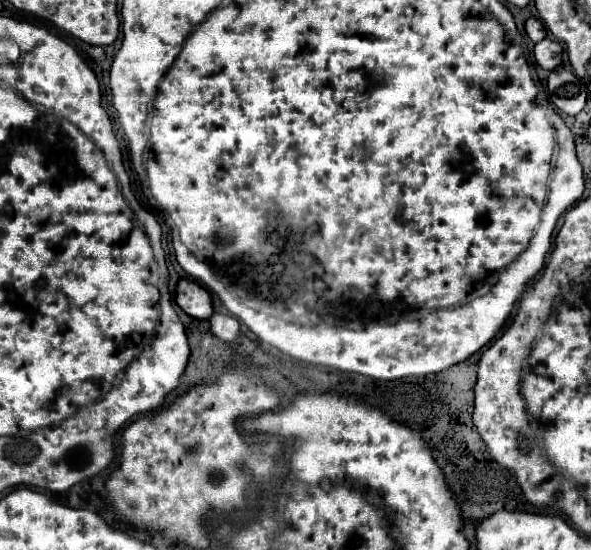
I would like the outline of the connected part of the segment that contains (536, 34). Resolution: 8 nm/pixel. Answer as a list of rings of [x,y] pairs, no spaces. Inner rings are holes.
[[[529,17],[529,19],[527,19],[527,23],[525,23],[525,33],[529,35],[529,39],[531,39],[533,43],[545,39],[545,27],[543,27],[543,23],[541,23],[539,19],[535,19],[535,17]]]

